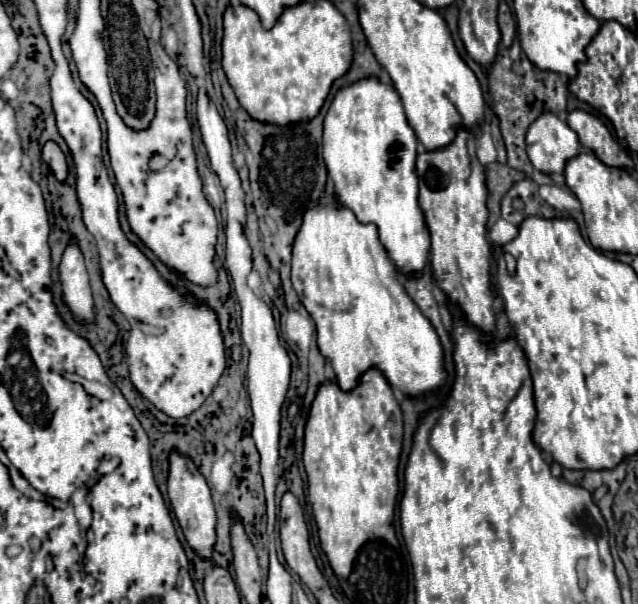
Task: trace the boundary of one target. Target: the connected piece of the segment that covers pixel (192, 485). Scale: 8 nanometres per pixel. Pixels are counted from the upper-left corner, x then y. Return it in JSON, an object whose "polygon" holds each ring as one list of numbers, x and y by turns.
{"polygon":[[176,452,170,454,170,476,168,476,168,498,172,504,172,510,176,514,176,520,184,532,184,538,188,546,196,552,198,558,210,560,216,544,216,512,210,496,210,488,204,480,204,476,198,472,194,462,190,458,184,458]]}

